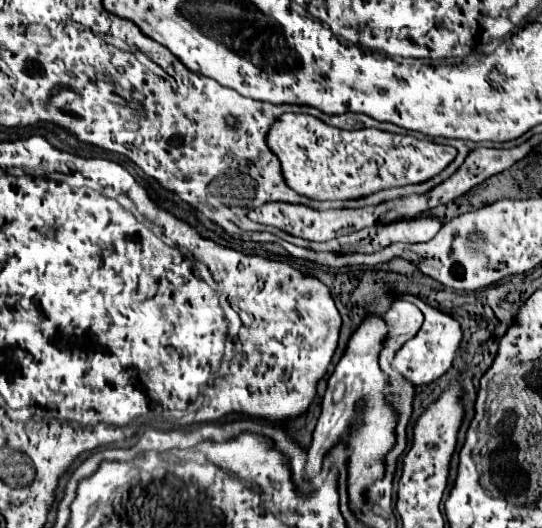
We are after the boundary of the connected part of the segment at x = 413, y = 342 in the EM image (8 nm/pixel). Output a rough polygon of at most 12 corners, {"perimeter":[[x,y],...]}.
{"perimeter":[[418,297],[400,299],[426,313],[392,367],[414,387],[452,367],[462,341],[450,315]]}

